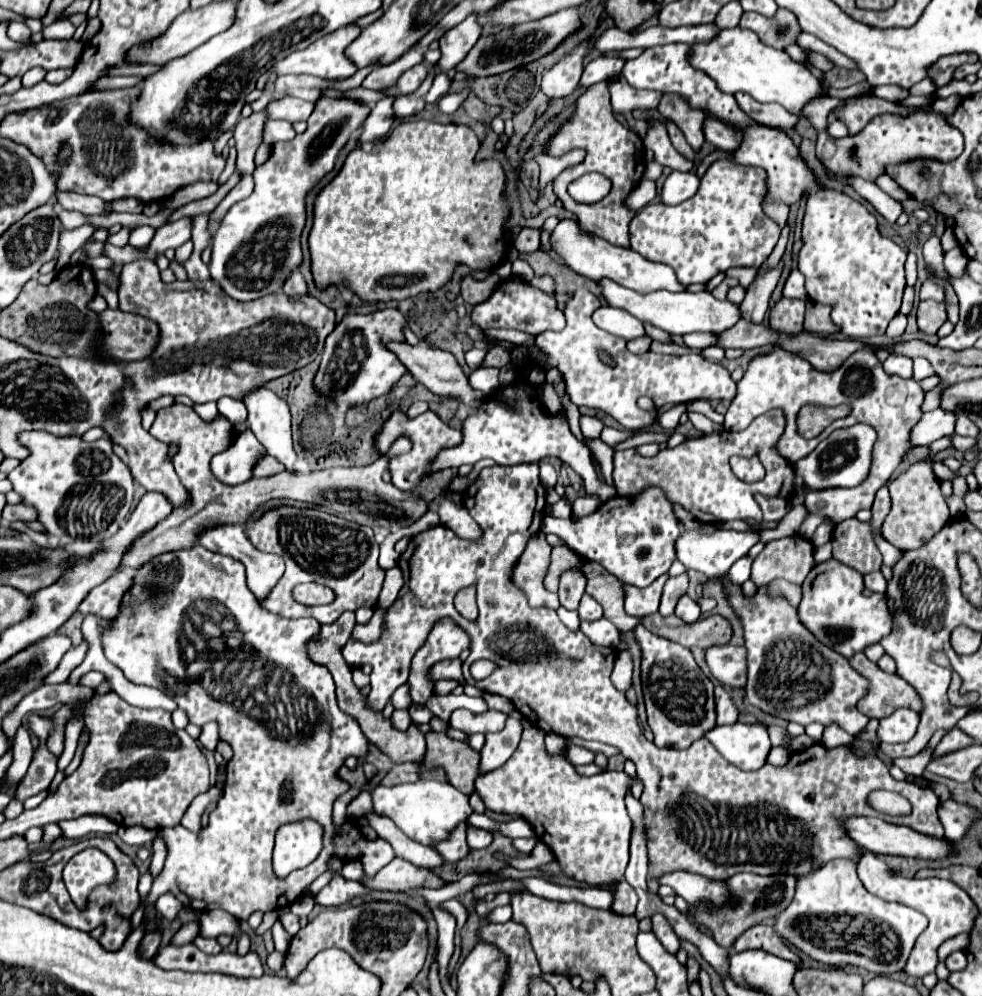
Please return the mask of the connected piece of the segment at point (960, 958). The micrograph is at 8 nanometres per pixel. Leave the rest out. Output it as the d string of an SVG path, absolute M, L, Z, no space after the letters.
M954 951L946 957L948 971L962 971L966 967L966 955L962 951Z

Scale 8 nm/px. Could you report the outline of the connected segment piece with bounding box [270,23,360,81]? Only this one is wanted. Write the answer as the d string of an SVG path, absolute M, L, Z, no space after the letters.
M350 23L346 27L340 27L338 31L312 43L312 47L288 55L270 71L276 71L276 75L286 75L290 73L290 67L294 67L296 73L314 75L326 81L352 77L352 73L356 73L356 67L344 57L344 49L352 43L352 39L356 39L356 35L360 35L360 29L356 25Z

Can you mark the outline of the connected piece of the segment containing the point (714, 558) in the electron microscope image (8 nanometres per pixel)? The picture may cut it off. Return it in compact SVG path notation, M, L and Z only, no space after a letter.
M672 503L674 507L674 513L676 517L680 519L680 523L684 525L684 533L682 537L676 541L676 551L678 551L678 559L684 563L686 569L696 569L700 573L704 573L708 579L718 579L720 575L728 573L730 567L744 555L748 555L748 551L752 549L752 545L758 543L760 535L756 529L748 529L744 533L738 533L738 531L724 531L724 529L718 529L716 533L702 533L700 531L700 521L692 519L692 513L684 511L684 507L680 507L680 503Z

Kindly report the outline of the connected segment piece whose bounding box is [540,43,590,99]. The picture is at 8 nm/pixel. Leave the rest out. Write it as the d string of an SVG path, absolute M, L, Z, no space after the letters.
M582 43L572 51L572 55L562 59L556 67L544 74L540 90L548 99L562 99L576 91L582 75L582 57L588 51L590 51L590 43Z

